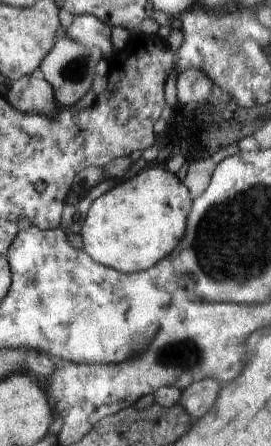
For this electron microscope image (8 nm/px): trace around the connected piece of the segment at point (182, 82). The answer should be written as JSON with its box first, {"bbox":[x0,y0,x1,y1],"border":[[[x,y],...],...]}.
{"bbox":[176,68,212,106],"border":[[[192,68],[176,77],[177,97],[181,106],[188,103],[204,104],[211,100],[212,81],[201,70]]]}

